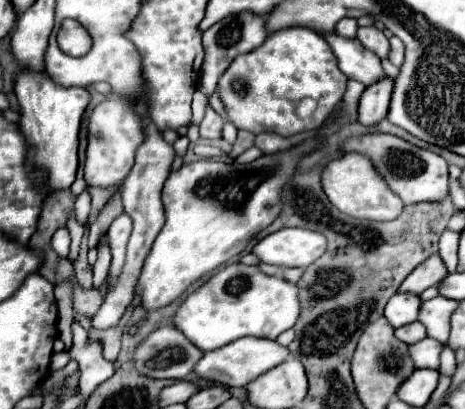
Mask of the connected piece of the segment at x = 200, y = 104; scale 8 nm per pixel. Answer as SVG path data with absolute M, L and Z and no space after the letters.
M195 92L193 96L193 116L191 116L191 124L201 124L203 116L205 116L205 108L209 106L209 98L205 98L203 94Z

